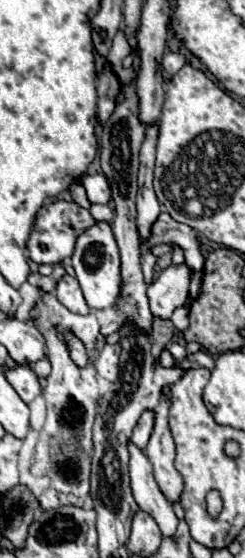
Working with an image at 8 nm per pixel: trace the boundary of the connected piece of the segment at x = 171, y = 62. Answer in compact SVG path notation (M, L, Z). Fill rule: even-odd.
M171 52L171 54L165 54L163 56L163 68L169 72L169 74L175 74L179 72L183 66L187 64L187 58L179 52Z

